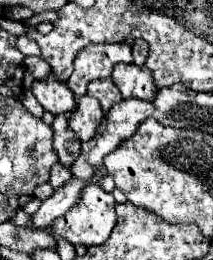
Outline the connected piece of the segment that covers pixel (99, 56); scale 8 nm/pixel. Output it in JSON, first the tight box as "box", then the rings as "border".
{"box":[68,43,132,97],"border":[[[98,43],[84,47],[74,61],[74,73],[68,79],[68,87],[82,97],[86,87],[94,79],[106,79],[112,75],[116,63],[132,63],[132,47],[126,43]]]}

